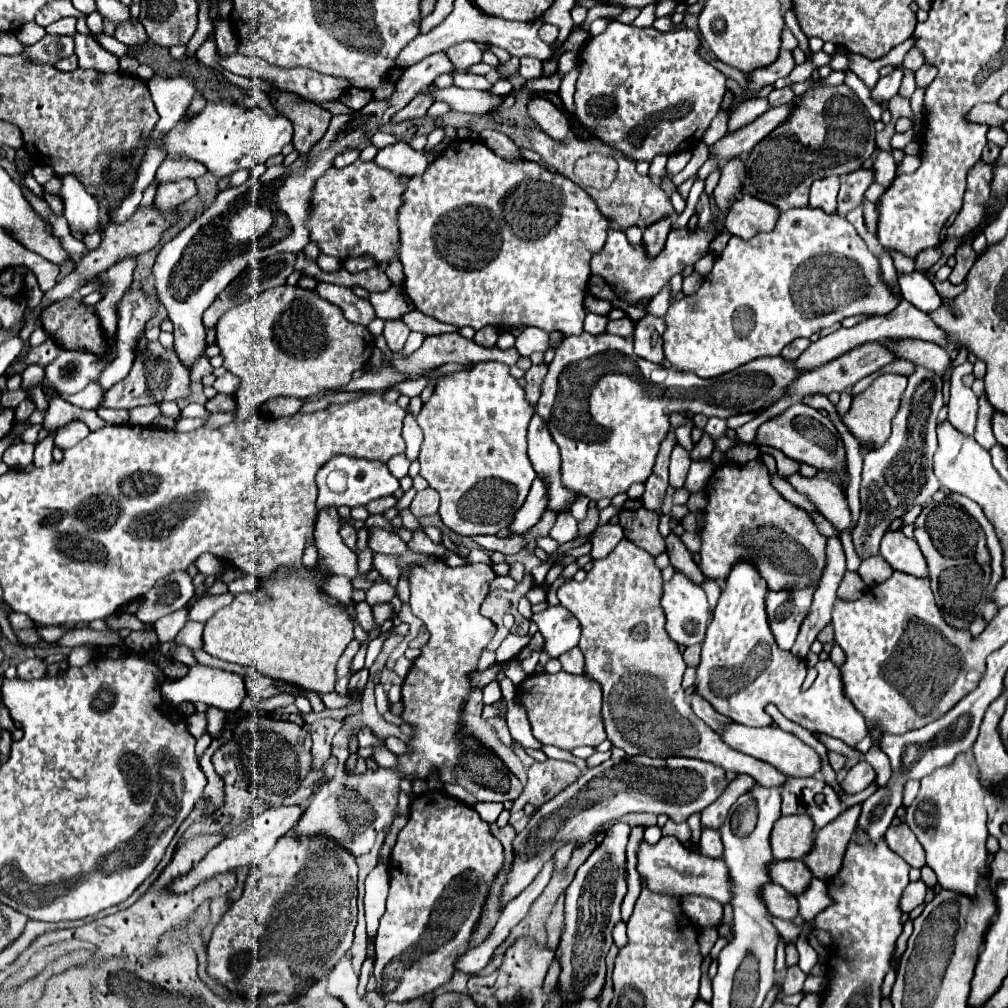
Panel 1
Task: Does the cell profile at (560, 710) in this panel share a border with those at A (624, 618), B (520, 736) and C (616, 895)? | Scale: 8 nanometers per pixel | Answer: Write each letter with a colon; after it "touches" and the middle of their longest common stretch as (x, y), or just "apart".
A: touches (601, 702)
B: touches (528, 721)
C: apart

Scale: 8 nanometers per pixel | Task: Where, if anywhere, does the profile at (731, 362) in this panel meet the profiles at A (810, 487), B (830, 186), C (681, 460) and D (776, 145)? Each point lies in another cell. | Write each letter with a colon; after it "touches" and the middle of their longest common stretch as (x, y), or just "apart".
A: apart
B: touches (821, 209)
C: apart
D: touches (793, 208)

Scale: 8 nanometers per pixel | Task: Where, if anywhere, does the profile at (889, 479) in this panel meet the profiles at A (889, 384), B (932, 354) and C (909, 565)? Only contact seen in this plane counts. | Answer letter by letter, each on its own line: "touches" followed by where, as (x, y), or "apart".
A: touches (892, 418)
B: touches (937, 374)
C: touches (880, 542)

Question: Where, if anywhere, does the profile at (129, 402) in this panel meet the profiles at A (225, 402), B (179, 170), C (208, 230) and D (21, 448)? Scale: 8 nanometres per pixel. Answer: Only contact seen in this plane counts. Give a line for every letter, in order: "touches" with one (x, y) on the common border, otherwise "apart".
A: apart
B: apart
C: touches (181, 359)
D: apart

